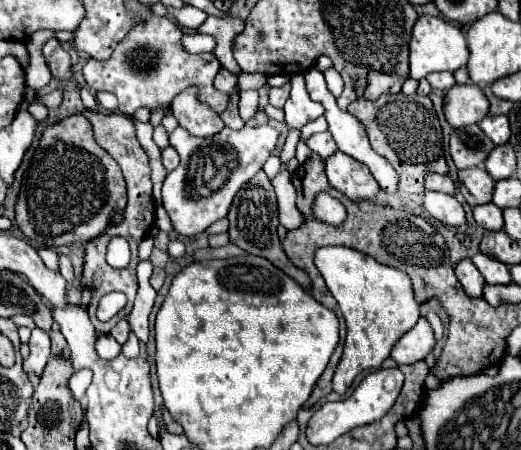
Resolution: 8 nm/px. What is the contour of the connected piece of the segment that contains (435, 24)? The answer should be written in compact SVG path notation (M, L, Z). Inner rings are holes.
M421 16L415 22L409 42L409 76L413 80L421 80L431 72L445 72L445 70L455 72L467 66L467 60L469 60L469 48L465 36L457 26L435 16Z

